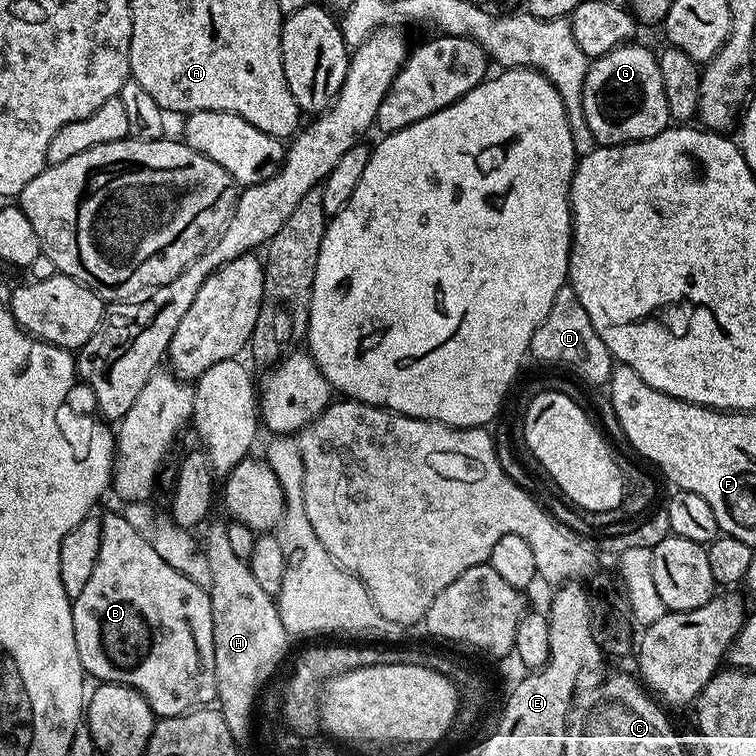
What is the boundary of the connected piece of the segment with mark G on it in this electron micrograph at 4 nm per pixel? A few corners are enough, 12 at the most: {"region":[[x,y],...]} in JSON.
{"region":[[657,53],[595,57],[582,110],[597,145],[669,127]]}

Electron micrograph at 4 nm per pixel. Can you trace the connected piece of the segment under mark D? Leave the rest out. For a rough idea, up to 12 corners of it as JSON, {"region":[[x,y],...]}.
{"region":[[571,286],[554,294],[529,353],[607,385],[614,361]]}

